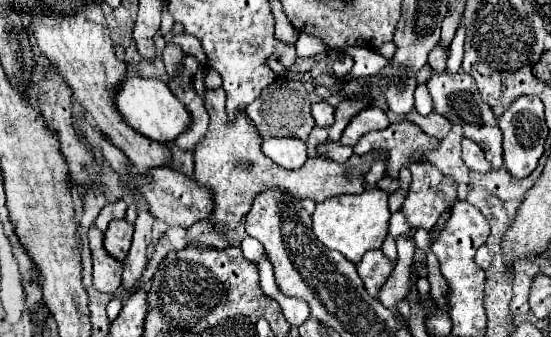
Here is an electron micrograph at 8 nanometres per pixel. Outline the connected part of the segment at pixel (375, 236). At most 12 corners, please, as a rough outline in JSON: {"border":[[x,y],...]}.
{"border":[[388,192],[318,202],[312,230],[360,264],[388,236]]}

